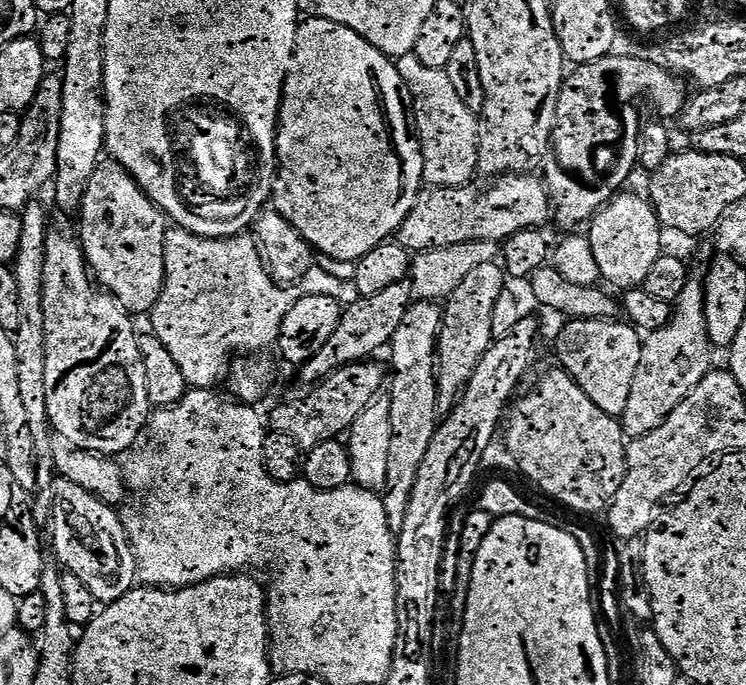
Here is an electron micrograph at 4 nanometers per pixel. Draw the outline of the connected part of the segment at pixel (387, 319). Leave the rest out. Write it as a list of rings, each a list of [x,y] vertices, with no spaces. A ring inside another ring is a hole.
[[[408,282],[391,284],[386,290],[378,290],[378,294],[360,296],[352,305],[345,307],[340,314],[340,321],[330,334],[330,342],[322,346],[310,359],[304,361],[299,369],[301,381],[316,382],[330,373],[338,371],[346,364],[367,361],[380,347],[391,345],[394,330],[398,330],[398,322],[402,322],[402,314],[406,314],[409,304],[413,303],[412,285]]]

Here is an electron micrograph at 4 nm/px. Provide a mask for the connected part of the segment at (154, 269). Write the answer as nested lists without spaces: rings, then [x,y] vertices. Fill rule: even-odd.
[[[104,158],[90,174],[78,219],[80,247],[95,279],[104,283],[116,303],[129,313],[151,313],[164,285],[166,220],[160,209],[121,164]]]

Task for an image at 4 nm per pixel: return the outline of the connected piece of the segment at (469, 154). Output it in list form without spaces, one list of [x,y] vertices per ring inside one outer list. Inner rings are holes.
[[[415,54],[401,56],[398,67],[407,95],[410,97],[410,108],[414,113],[414,128],[420,138],[420,149],[424,155],[424,184],[428,186],[463,186],[477,175],[478,161],[476,155],[480,149],[478,135],[478,116],[468,109],[466,102],[458,98],[447,71],[442,68],[431,68],[421,62]]]

